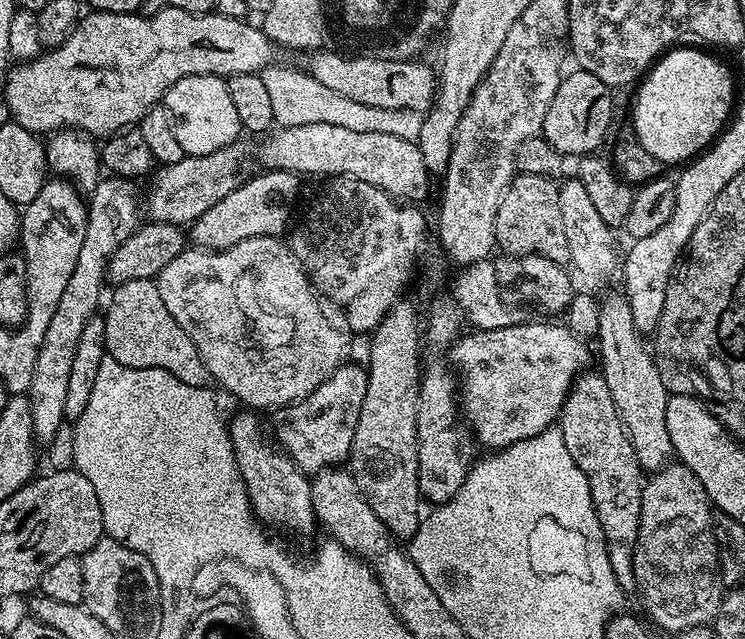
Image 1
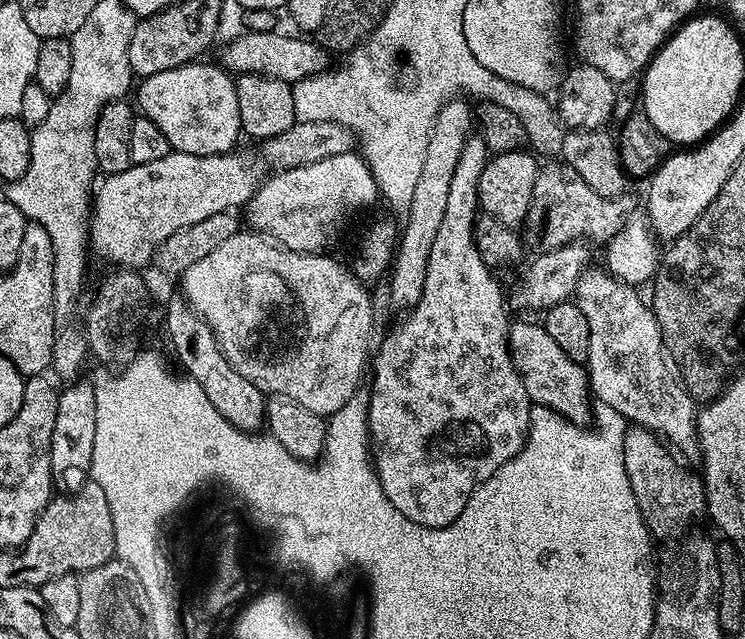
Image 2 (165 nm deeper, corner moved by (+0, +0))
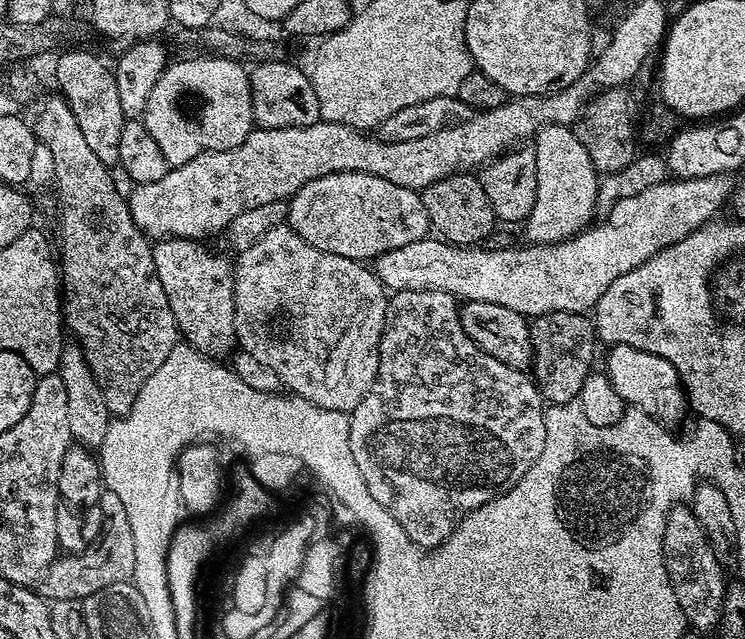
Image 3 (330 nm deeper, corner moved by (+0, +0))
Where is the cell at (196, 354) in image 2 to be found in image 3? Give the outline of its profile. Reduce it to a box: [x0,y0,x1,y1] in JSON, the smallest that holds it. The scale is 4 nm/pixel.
[152,239,237,358]

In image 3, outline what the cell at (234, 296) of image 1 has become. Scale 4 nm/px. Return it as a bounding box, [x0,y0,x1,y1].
[232,223,389,413]

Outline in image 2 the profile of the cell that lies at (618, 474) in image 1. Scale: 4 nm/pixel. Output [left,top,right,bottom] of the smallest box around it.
[508,320,594,426]

